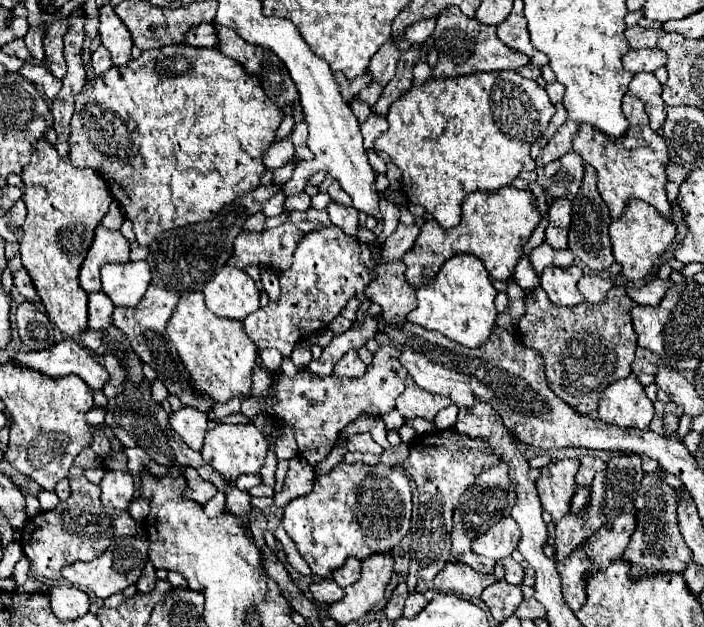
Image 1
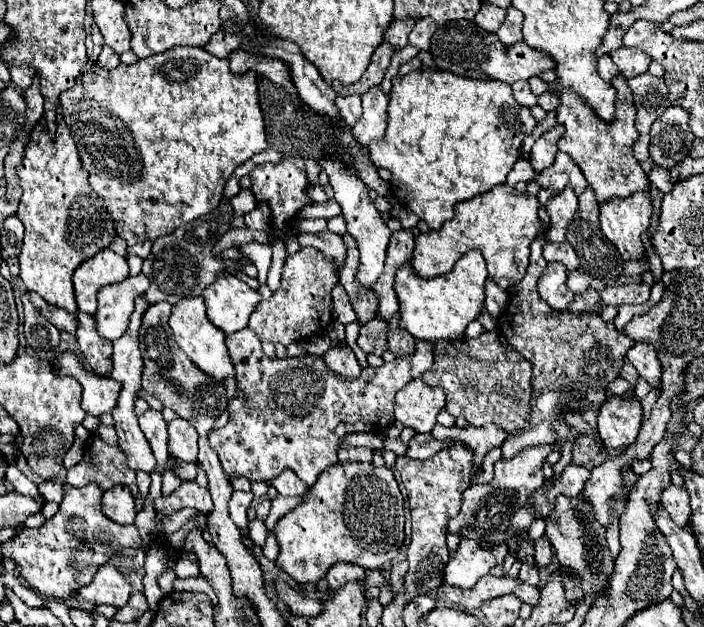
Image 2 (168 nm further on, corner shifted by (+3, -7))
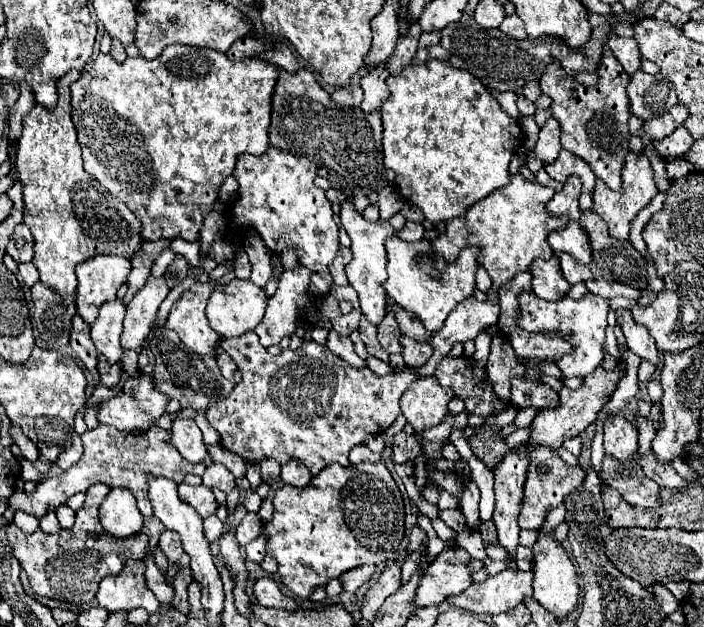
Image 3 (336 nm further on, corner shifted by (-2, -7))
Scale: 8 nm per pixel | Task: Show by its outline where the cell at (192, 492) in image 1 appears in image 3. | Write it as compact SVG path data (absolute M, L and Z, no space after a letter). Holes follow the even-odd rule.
M179 485L179 497L183 503L195 507L195 511L205 519L209 515L215 513L217 503L215 503L215 495L209 487L199 485L199 487L191 487L191 485Z

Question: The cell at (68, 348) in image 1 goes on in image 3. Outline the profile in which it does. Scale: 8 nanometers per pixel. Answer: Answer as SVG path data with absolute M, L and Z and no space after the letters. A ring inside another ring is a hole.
M139 371L139 377L127 379L115 397L101 403L101 411L97 417L99 417L99 423L103 425L113 425L123 433L137 435L137 431L147 433L157 423L157 419L167 413L167 403L169 403L169 397L155 389L153 375L147 371Z

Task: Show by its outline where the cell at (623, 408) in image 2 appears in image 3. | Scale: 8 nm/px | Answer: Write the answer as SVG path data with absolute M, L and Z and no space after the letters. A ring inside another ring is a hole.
M613 417L613 419L607 419L605 425L603 425L603 447L605 447L605 453L613 459L627 459L627 457L633 457L635 451L637 451L637 427L627 421L625 417Z

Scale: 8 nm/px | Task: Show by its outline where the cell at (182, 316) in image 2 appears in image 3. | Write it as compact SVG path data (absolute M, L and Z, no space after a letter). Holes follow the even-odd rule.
M195 283L187 289L171 307L167 317L167 327L173 329L179 339L199 355L215 355L215 345L219 335L209 327L205 317L207 297L211 295L215 283Z

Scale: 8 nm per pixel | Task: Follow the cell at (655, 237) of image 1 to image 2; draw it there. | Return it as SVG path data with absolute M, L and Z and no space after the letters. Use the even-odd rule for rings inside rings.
M632 195L628 199L612 199L600 205L600 227L608 241L616 245L624 261L640 261L646 257L642 233L648 233L650 217L650 195Z

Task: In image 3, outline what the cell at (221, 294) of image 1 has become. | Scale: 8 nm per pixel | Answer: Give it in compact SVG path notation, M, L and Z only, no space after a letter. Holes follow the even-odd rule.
M233 279L231 283L221 285L211 293L207 303L207 319L221 337L239 337L247 331L253 331L261 323L265 307L267 307L267 297L261 287L253 285L251 281Z

